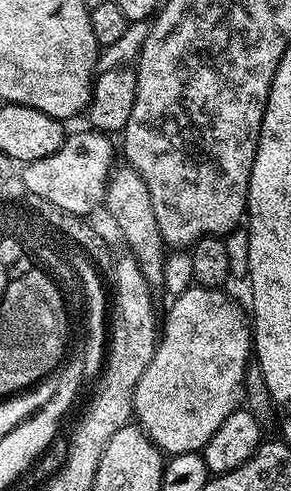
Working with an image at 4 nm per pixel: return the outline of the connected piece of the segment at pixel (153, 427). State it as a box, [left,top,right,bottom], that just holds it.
[132,285,251,456]

